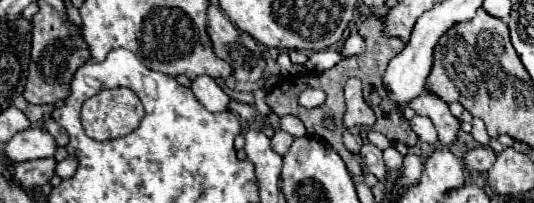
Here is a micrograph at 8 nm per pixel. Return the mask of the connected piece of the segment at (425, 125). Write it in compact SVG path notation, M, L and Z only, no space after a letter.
M415 115L409 123L411 123L411 129L419 135L421 141L425 141L425 143L437 143L437 141L439 141L439 139L437 139L435 125L431 123L431 119L421 117L421 115Z

